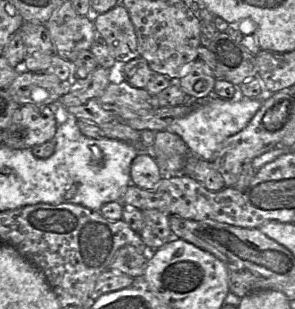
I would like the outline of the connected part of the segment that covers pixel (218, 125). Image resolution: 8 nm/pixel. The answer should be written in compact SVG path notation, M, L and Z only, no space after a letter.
M212 95L200 102L190 114L172 122L165 131L179 135L187 144L190 155L213 162L224 141L248 125L263 101L264 95L254 98L237 97L235 100Z

